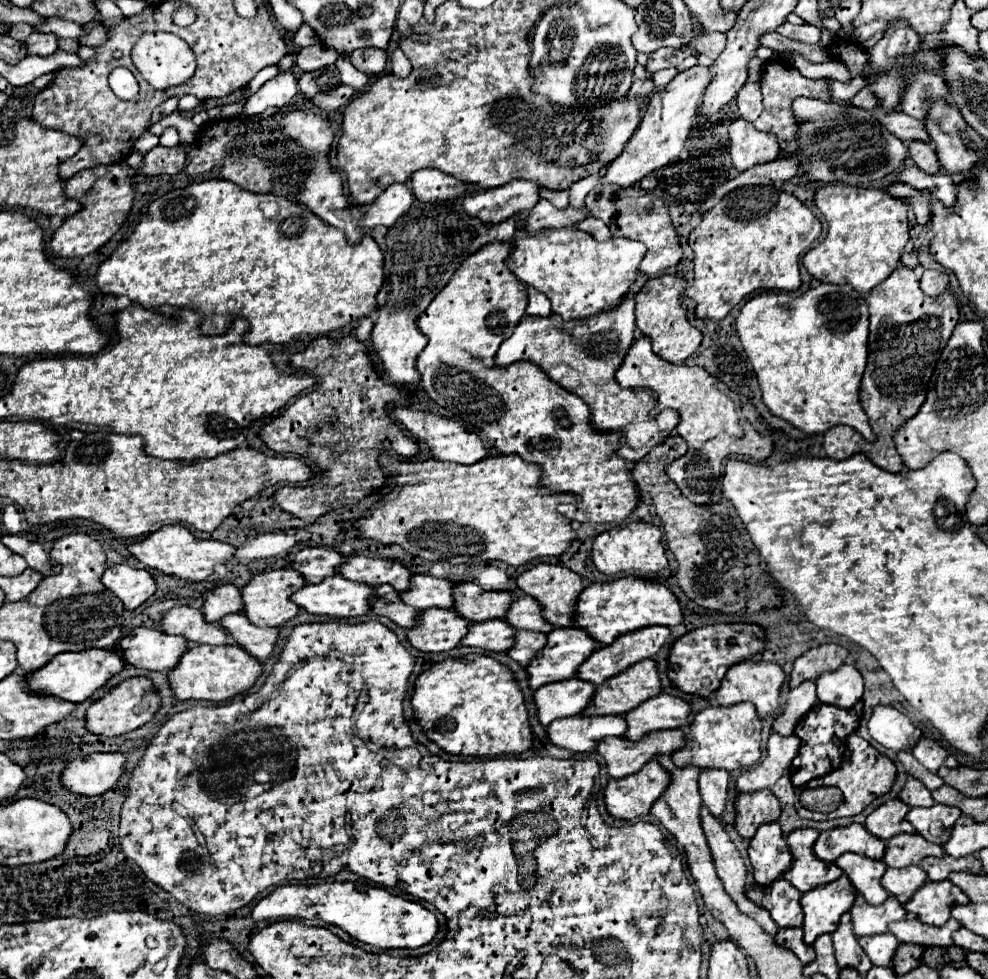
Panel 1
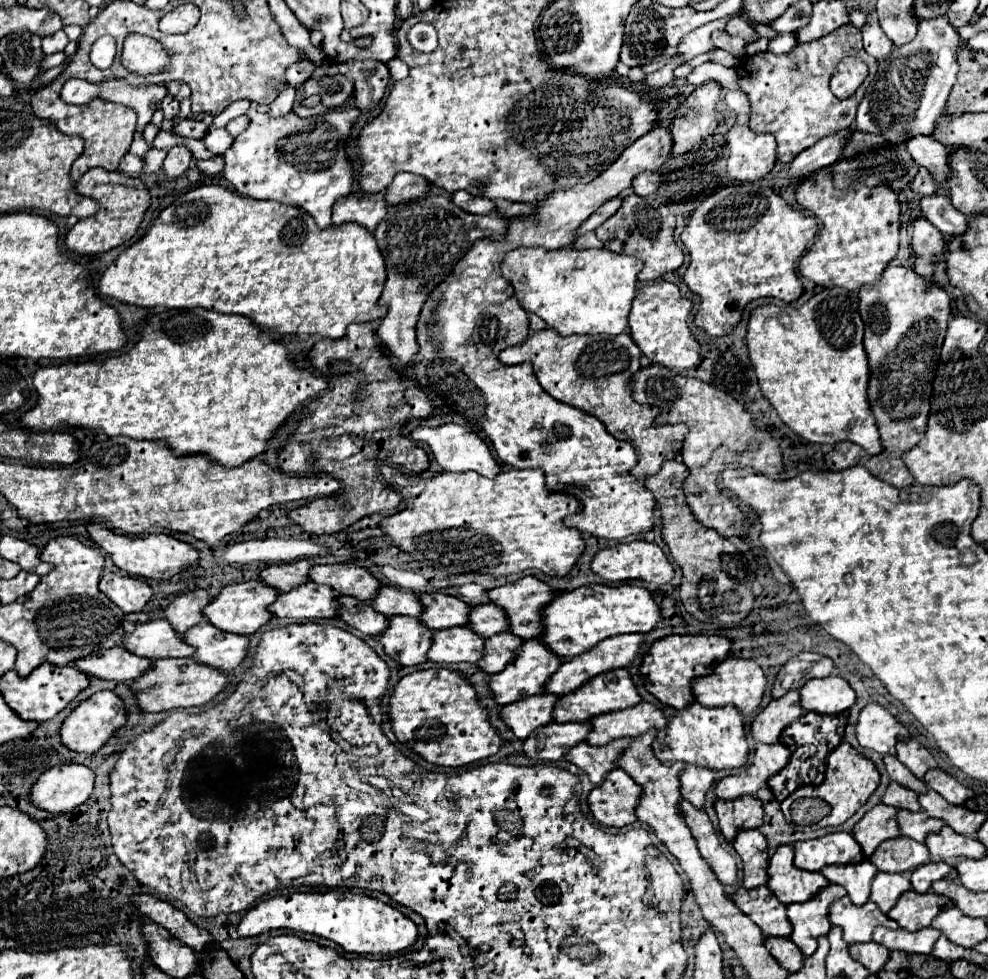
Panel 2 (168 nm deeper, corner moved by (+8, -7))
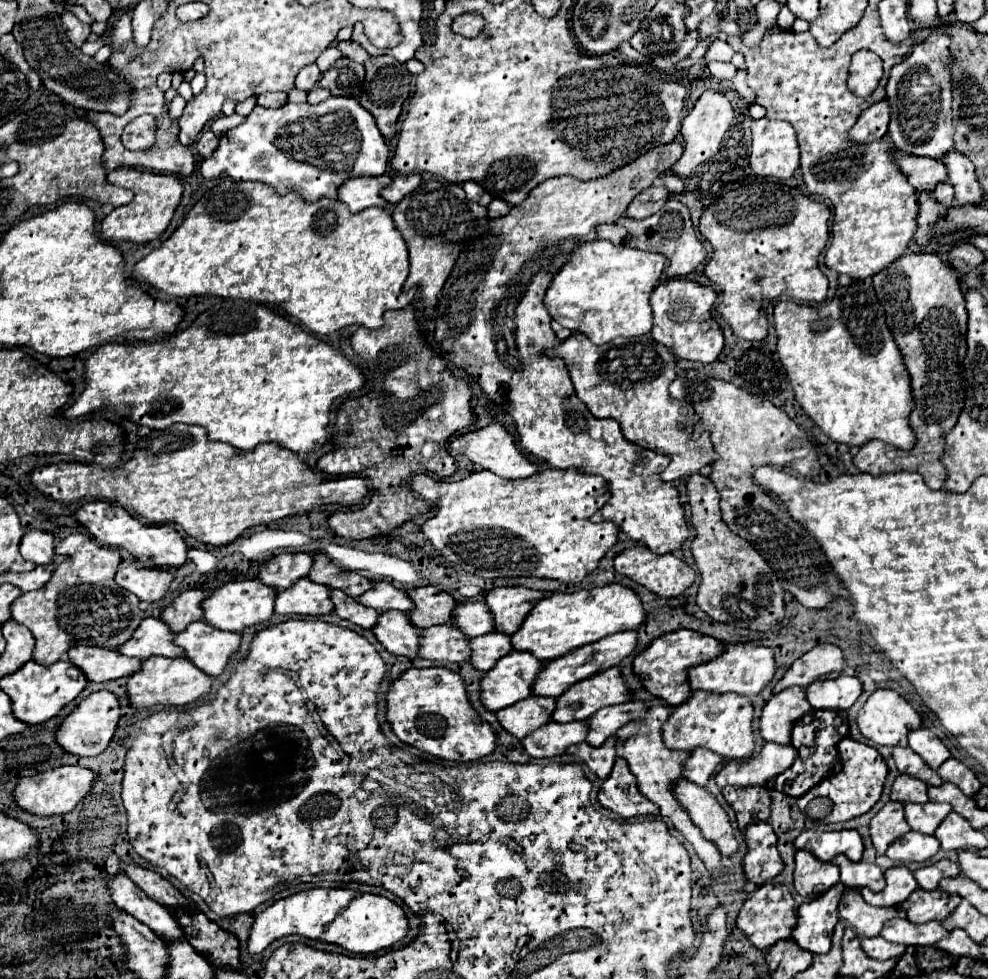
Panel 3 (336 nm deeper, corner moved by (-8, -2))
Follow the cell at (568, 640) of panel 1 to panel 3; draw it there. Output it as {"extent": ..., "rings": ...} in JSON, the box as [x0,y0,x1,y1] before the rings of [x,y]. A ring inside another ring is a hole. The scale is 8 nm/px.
{"extent":[482,650,546,710],"rings":[[[514,650],[512,654],[500,658],[500,662],[484,674],[482,678],[482,702],[488,710],[500,710],[504,706],[512,706],[518,700],[524,700],[532,694],[534,680],[538,678],[540,670],[544,670],[546,662],[538,660],[532,652],[518,652]]]}

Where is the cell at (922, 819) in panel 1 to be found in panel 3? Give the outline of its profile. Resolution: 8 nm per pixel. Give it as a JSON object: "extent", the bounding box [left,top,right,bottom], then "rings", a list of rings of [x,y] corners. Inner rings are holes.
{"extent":[904,802,952,834],"rings":[[[926,802],[926,804],[906,804],[904,810],[906,810],[906,822],[914,832],[934,834],[940,822],[952,812],[952,806]]]}

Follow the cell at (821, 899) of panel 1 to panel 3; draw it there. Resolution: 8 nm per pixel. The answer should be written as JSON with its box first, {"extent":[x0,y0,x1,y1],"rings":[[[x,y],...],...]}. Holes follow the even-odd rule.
{"extent":[792,884,844,954],"rings":[[[836,884],[826,894],[804,902],[796,912],[798,922],[792,930],[792,940],[812,954],[828,952],[832,930],[838,924],[838,900],[844,894],[844,890],[844,884]]]}

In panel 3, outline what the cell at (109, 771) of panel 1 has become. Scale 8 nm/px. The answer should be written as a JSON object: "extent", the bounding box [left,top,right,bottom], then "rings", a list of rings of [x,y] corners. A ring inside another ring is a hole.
{"extent":[14,766,96,816],"rings":[[[58,766],[54,770],[22,778],[14,790],[14,798],[18,806],[32,814],[40,816],[52,816],[52,814],[66,814],[76,808],[76,804],[90,792],[92,784],[96,780],[96,774],[82,766]]]}

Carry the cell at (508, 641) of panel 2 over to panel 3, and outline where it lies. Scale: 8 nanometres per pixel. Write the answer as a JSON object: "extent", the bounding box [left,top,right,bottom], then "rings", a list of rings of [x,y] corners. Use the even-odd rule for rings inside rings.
{"extent":[472,632,514,672],"rings":[[[492,632],[480,638],[472,638],[472,664],[474,668],[488,672],[496,666],[496,662],[514,650],[508,634]]]}

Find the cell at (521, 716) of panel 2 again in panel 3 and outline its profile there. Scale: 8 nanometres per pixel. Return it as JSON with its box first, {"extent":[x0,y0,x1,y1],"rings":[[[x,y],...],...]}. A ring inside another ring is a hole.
{"extent":[496,696,556,738],"rings":[[[530,696],[498,710],[496,716],[510,734],[514,734],[516,738],[524,738],[526,734],[532,734],[534,730],[546,726],[552,720],[554,710],[556,698]]]}

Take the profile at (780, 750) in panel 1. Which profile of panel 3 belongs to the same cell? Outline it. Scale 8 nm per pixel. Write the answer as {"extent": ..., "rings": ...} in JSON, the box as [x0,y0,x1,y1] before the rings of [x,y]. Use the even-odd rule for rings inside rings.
{"extent":[716,744,796,786],"rings":[[[764,744],[758,756],[738,762],[728,762],[718,774],[716,784],[724,786],[766,786],[770,778],[788,770],[796,760],[794,746],[780,744]]]}

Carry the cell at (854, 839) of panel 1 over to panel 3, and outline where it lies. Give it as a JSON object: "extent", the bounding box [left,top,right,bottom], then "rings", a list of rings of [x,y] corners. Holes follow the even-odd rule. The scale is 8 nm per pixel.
{"extent":[796,830,864,862],"rings":[[[806,830],[796,838],[796,848],[814,854],[820,862],[830,862],[838,854],[848,856],[852,862],[860,862],[864,854],[864,842],[858,830],[840,832],[814,832]]]}

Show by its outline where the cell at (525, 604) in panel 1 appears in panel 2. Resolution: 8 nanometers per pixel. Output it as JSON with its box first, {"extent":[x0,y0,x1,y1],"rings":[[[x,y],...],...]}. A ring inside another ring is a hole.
{"extent":[468,603,508,639],"rings":[[[492,603],[476,605],[468,613],[468,627],[472,627],[476,635],[488,639],[490,635],[508,631],[508,617],[500,607],[492,607]]]}

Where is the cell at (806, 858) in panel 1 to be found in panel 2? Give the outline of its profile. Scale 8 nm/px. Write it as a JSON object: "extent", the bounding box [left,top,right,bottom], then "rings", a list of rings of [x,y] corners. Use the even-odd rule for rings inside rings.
{"extent":[768,845,828,905],"rings":[[[780,845],[776,849],[768,867],[768,875],[768,887],[784,905],[804,903],[828,885],[828,879],[824,879],[822,873],[804,871],[794,865],[792,845]]]}

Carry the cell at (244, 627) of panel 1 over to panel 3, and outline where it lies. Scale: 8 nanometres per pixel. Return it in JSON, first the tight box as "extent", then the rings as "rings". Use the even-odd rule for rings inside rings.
{"extent":[176,620,240,676],"rings":[[[204,620],[192,622],[184,632],[176,634],[176,644],[186,650],[186,658],[190,658],[202,672],[210,676],[224,672],[232,654],[238,652],[240,642],[240,634],[216,630]]]}

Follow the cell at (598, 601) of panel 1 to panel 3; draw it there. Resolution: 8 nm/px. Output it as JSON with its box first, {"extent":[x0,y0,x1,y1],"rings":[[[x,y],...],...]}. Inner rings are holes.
{"extent":[512,584,646,660],"rings":[[[606,584],[602,588],[578,590],[572,594],[554,592],[532,608],[522,628],[512,636],[512,644],[516,650],[530,650],[540,656],[540,660],[554,660],[610,634],[636,630],[644,620],[646,610],[642,608],[640,596],[620,584]]]}

